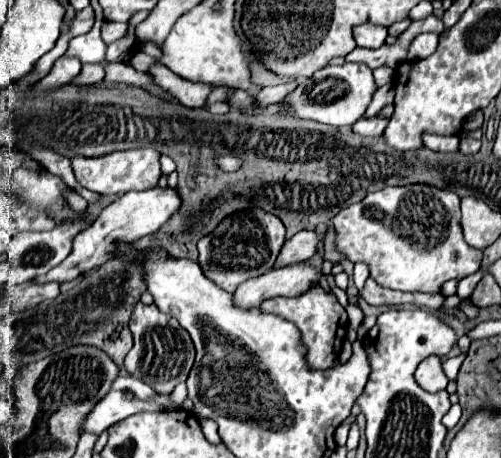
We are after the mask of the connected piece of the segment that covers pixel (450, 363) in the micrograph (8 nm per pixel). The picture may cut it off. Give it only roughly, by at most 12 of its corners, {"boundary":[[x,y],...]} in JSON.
{"boundary":[[463,354],[443,362],[443,372],[450,381],[457,380]]}

